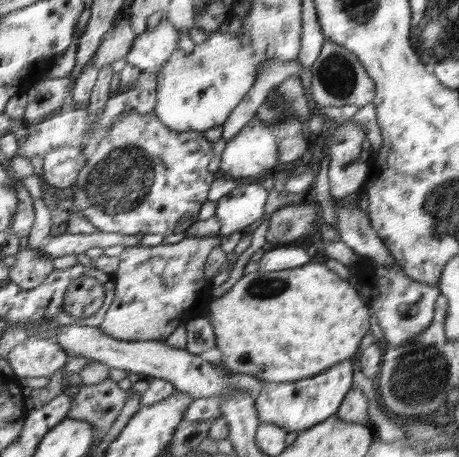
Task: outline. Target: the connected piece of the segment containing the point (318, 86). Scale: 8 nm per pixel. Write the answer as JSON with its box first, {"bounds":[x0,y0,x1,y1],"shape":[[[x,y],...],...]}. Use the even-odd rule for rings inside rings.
{"bounds":[310,42,374,109],"shape":[[[338,42],[324,43],[320,56],[310,69],[310,75],[312,97],[323,107],[356,105],[360,109],[374,99],[374,80],[368,76],[356,55]]]}

